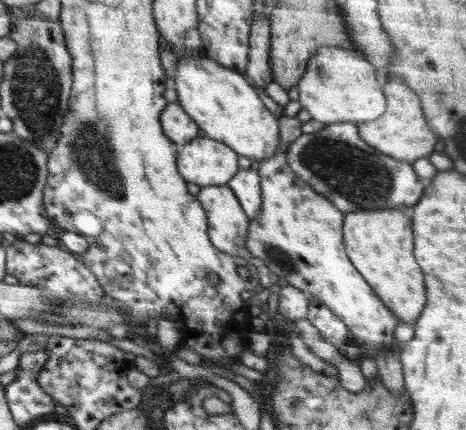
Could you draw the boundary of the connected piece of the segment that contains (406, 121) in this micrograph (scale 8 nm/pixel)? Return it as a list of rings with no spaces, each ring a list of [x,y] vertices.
[[[396,79],[387,81],[385,85],[386,97],[390,97],[388,99],[390,107],[386,109],[386,113],[382,117],[378,117],[378,121],[360,123],[360,136],[366,137],[366,141],[371,146],[382,149],[382,153],[386,153],[394,159],[413,163],[420,157],[428,157],[434,151],[436,135],[430,131],[432,127],[425,117],[424,107],[418,101],[416,93],[410,89],[410,86],[406,86],[402,81]]]

